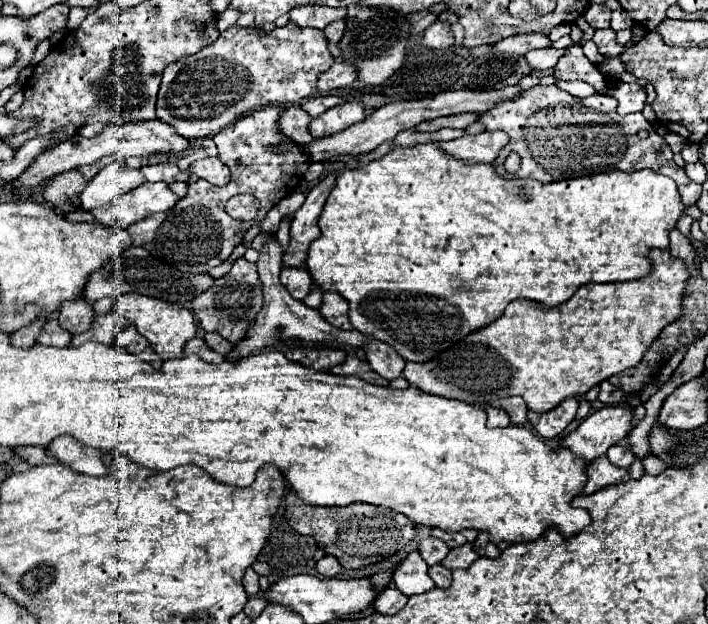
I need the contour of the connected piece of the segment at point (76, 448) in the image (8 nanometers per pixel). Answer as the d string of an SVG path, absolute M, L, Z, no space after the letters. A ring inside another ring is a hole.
M58 436L50 446L48 452L56 456L62 464L70 466L72 470L88 476L106 476L110 466L102 462L104 452L92 446L84 446L82 442L74 440L72 436Z

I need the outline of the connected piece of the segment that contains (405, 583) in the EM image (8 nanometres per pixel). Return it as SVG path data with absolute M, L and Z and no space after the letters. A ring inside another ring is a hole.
M410 552L394 570L392 580L396 584L396 588L400 592L404 592L406 596L412 594L422 594L426 590L432 590L436 584L434 580L430 580L428 574L428 566L422 560L420 552Z

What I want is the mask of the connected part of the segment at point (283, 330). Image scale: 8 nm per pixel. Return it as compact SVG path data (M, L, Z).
M272 238L262 248L260 260L258 260L258 274L260 274L260 280L264 284L264 308L258 314L254 326L248 330L246 338L240 344L236 344L236 348L230 354L226 354L228 360L238 360L238 358L250 356L258 348L275 345L280 340L291 338L302 338L302 340L310 340L310 342L322 342L322 340L334 340L336 338L338 342L344 342L352 348L358 348L364 344L364 336L358 330L338 330L332 324L328 324L326 320L322 320L318 310L306 306L300 300L294 300L286 292L286 288L280 284L280 268L282 268L282 248L278 246L276 238Z

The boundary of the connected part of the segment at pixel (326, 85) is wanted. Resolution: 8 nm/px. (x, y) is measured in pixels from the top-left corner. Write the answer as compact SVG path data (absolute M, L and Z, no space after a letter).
M334 62L334 66L318 78L318 90L328 92L334 88L344 88L352 84L356 78L358 78L358 68L354 68L354 64Z

